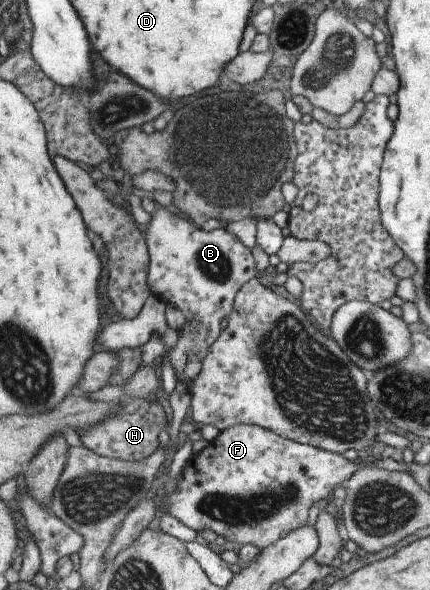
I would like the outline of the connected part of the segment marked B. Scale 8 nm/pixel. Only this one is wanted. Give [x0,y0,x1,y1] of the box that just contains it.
[145,208,254,386]

